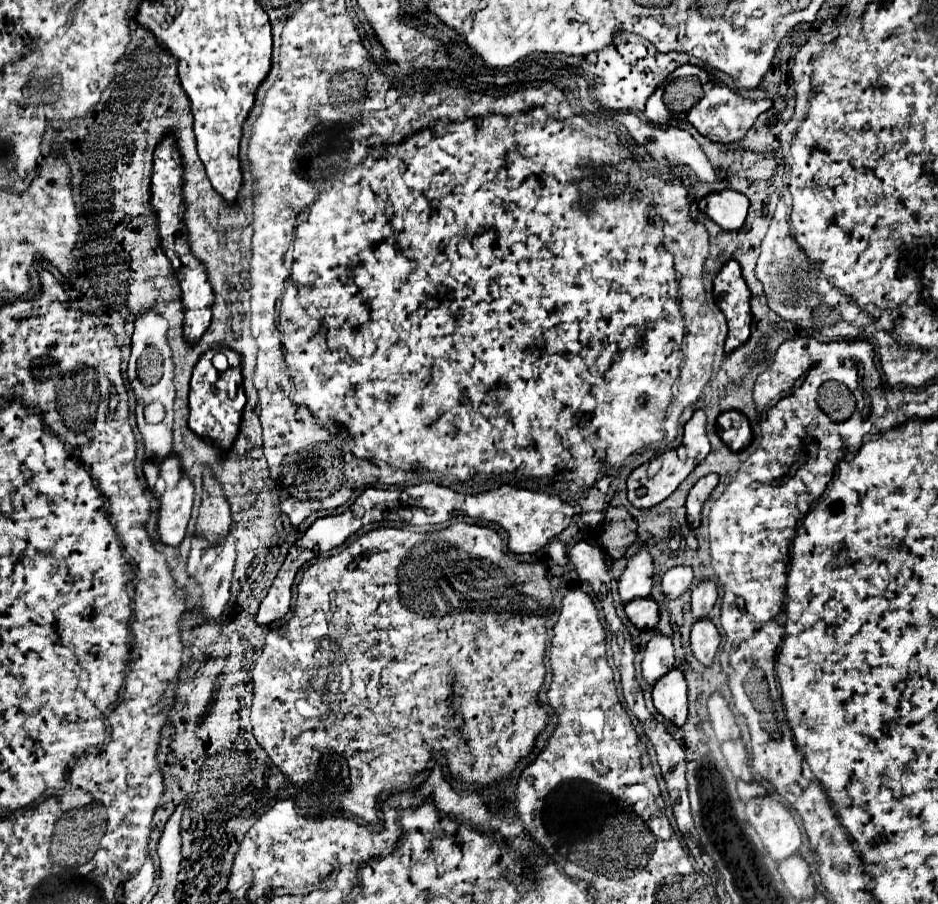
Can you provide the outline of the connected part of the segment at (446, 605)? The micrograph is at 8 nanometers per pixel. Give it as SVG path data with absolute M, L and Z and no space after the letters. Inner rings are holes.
M455 523L451 527L437 529L431 533L415 533L409 529L379 527L379 529L365 533L363 537L359 537L357 541L353 541L339 553L313 563L303 573L303 579L297 585L297 591L299 593L297 593L297 605L295 605L293 617L287 621L281 633L279 629L275 629L267 635L263 653L251 671L253 735L257 743L265 749L265 753L271 757L271 761L279 767L279 771L295 787L303 787L309 781L313 781L317 777L319 763L323 759L343 757L349 767L351 783L345 789L345 793L337 795L331 801L331 807L349 811L351 815L357 815L371 825L377 825L379 823L379 817L377 817L379 795L385 791L407 789L413 777L427 769L427 763L433 757L434 751L445 749L447 765L455 771L457 779L461 777L461 781L479 783L481 787L489 787L495 781L509 779L515 767L519 765L519 761L525 759L533 751L537 735L549 723L549 713L547 709L543 709L539 701L539 691L545 679L545 663L543 663L545 649L547 649L547 625L545 623L547 623L547 617L553 613L553 593L551 593L545 565L517 561L505 549L503 539L493 527ZM361 641L367 641L367 653L359 653L357 649Z

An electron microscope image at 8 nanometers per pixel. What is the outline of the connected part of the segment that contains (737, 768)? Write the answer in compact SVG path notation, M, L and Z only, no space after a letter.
M741 739L725 741L723 753L725 753L727 763L729 763L729 767L731 767L731 771L735 773L737 779L745 779L745 781L753 779L751 769L747 767L747 749L745 749L745 743Z

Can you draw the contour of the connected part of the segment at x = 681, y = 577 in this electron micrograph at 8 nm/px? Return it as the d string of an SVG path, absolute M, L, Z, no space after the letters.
M677 565L677 567L671 567L663 575L661 587L663 587L665 597L677 599L679 595L683 595L689 589L691 581L693 581L693 569L689 565Z

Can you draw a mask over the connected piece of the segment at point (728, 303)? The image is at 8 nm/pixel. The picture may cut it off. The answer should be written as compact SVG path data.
M731 259L721 267L719 275L715 277L713 295L715 303L727 317L729 335L725 341L725 351L729 353L749 339L749 325L751 325L751 307L749 307L751 295L737 261Z

